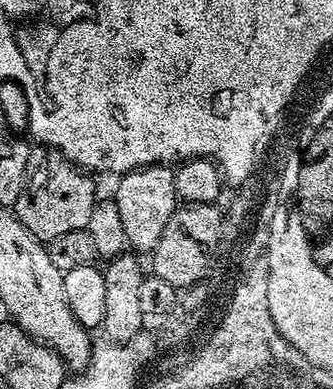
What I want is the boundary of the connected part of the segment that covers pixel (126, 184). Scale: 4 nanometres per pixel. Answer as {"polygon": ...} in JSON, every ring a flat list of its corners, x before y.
{"polygon":[[166,165,140,167,136,171,127,171,117,180,118,188,112,192,116,209,120,209,120,221,124,224,124,237,135,252,152,253,164,234,164,225,168,217,180,206,180,200,174,184,174,171]]}

